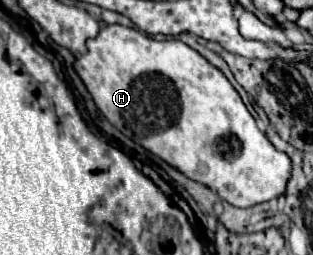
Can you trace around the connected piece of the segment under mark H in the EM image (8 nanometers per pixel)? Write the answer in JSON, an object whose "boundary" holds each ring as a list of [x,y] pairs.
{"boundary":[[[106,25],[104,29],[100,29],[98,37],[90,39],[86,45],[88,53],[78,57],[74,67],[90,95],[94,93],[96,107],[120,133],[124,133],[150,153],[158,155],[192,181],[214,189],[224,201],[234,207],[252,207],[284,195],[286,183],[290,179],[288,155],[278,151],[268,141],[232,83],[198,51],[178,39],[156,41],[140,33],[138,29],[122,25]]]}

